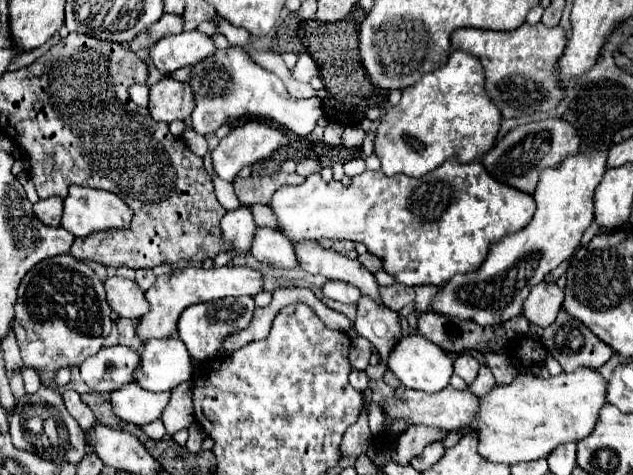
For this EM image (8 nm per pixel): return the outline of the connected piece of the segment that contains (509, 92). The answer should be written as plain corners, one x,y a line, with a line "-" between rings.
525,22
523,26
519,26
517,30
511,30
511,32
461,28
461,30
455,30
451,36
451,46
455,50
465,50
465,52
481,58
481,64
485,66
485,74
487,74
487,94
497,104
503,118
517,118
517,116
535,114
535,112
551,112
559,106
559,102
565,98
565,90
563,90
561,82
557,80
555,70
557,70
559,58
563,56
565,44
567,44
565,30
561,26
547,28
541,22
535,26

